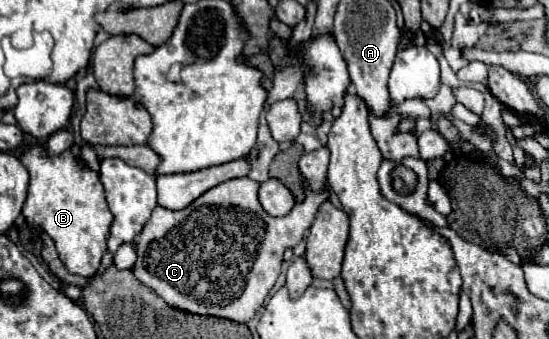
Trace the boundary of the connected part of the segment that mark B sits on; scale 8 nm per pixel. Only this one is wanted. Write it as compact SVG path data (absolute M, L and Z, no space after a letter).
M30 147L22 153L22 163L30 171L28 199L22 209L26 221L32 229L46 231L54 239L58 257L70 273L92 277L100 267L112 225L100 177L88 165L76 161L70 151L46 157L42 147Z

